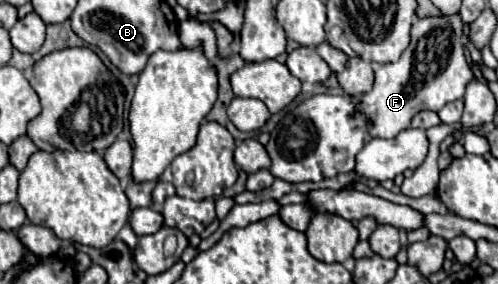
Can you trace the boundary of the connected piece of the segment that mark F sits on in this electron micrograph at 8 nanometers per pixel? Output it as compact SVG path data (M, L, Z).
M461 16L421 18L411 28L411 44L395 64L375 66L373 90L363 94L357 110L371 120L369 136L393 138L407 130L411 118L421 110L439 112L447 102L463 98L465 86L473 80L473 72L463 54L463 20Z

